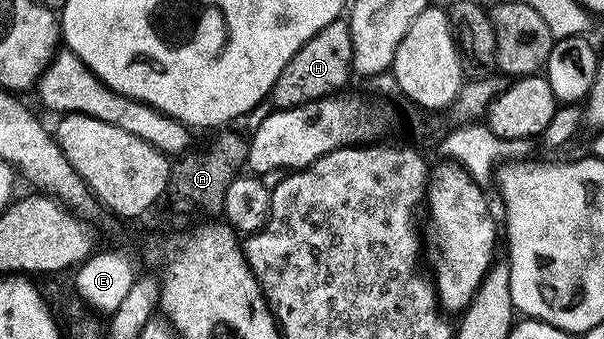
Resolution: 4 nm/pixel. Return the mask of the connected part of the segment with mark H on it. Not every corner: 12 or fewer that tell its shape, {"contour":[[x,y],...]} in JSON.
{"contour":[[349,21],[320,28],[270,89],[275,110],[345,91]]}

